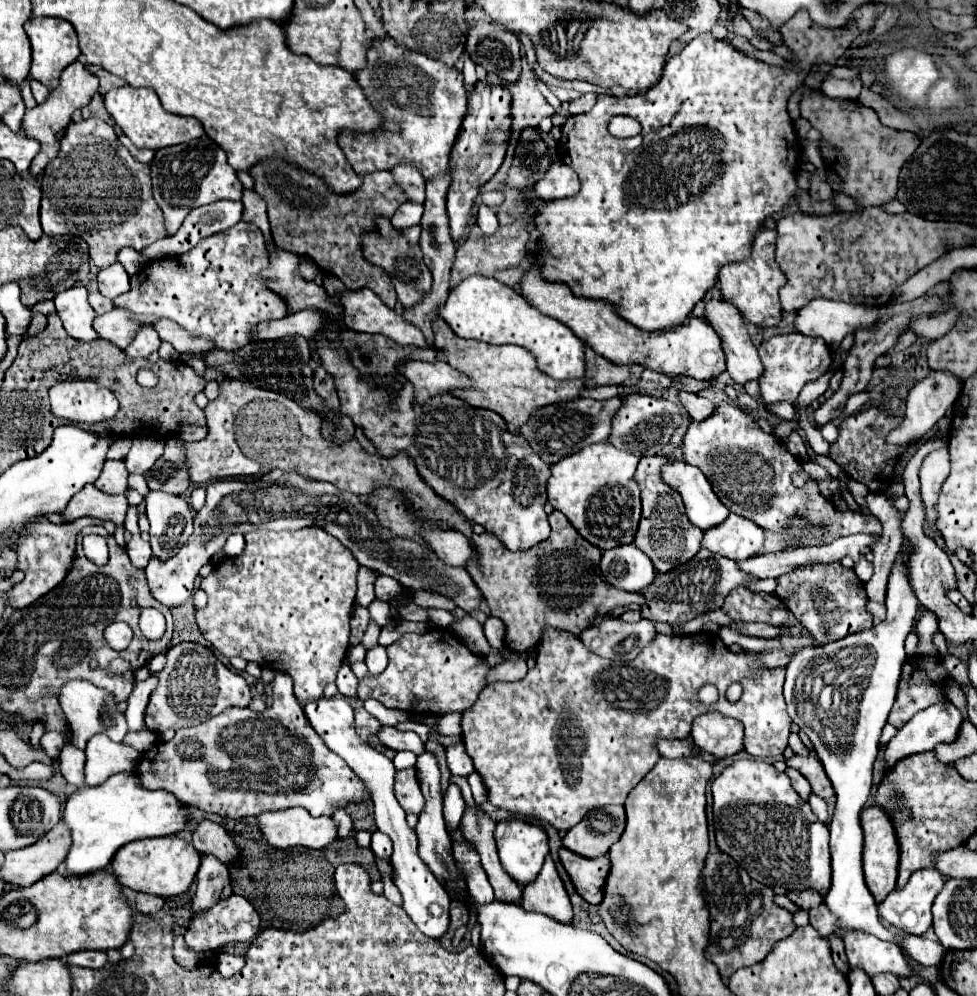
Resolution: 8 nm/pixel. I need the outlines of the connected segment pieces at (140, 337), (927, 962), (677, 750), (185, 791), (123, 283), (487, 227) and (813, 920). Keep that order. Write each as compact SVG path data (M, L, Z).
M143 326L137 334L137 338L125 348L125 354L129 358L147 358L151 352L155 352L159 348L161 340L157 336L157 332L151 326Z
M907 936L903 940L903 948L909 952L911 958L915 958L923 966L937 966L937 964L941 964L941 960L945 956L945 948L939 942L925 940L921 936L917 936L917 938Z
M657 738L657 750L661 756L665 758L683 758L683 756L691 756L695 744L691 740L667 740L667 738Z
M277 672L271 684L273 704L263 712L227 708L219 716L195 728L177 730L173 740L159 742L155 748L145 752L135 768L139 784L149 790L167 790L187 806L197 806L223 818L247 818L265 810L287 810L295 806L305 808L311 816L333 816L335 810L345 808L347 804L371 800L371 792L365 782L325 746L321 736L303 716L303 708L293 696L293 680L287 674Z
M115 262L115 264L99 270L97 284L99 284L99 292L105 298L115 300L117 296L129 292L129 274L125 272L125 268L119 262Z
M479 204L479 210L477 210L477 226L481 228L481 232L485 236L491 236L497 232L499 228L499 220L497 220L497 214L485 206L485 204Z
M825 902L814 909L809 911L809 924L817 930L817 932L823 932L825 936L831 934L831 928L835 928L835 918L831 916Z

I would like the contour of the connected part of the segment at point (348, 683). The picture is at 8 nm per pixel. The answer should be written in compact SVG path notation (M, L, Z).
M347 664L341 666L335 684L337 684L337 688L339 688L339 692L341 692L343 696L349 696L349 698L357 696L357 686L359 686L359 684L357 684L357 678L355 678L355 674L351 672L351 668L349 668Z

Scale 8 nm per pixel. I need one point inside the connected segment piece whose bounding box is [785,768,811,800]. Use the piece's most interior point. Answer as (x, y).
(798, 780)

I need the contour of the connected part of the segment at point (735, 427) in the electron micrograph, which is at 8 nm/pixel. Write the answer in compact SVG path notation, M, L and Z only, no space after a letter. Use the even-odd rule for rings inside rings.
M721 404L715 416L703 422L691 422L683 438L683 456L687 464L701 468L713 486L717 498L733 512L743 518L753 520L771 532L791 532L795 530L789 520L793 516L803 520L803 502L813 500L813 522L821 528L825 538L849 536L849 534L881 534L881 524L873 514L837 510L831 500L827 500L815 480L809 480L803 488L795 488L791 476L801 472L801 462L785 448L781 440L773 434L765 434L753 416L735 404Z

